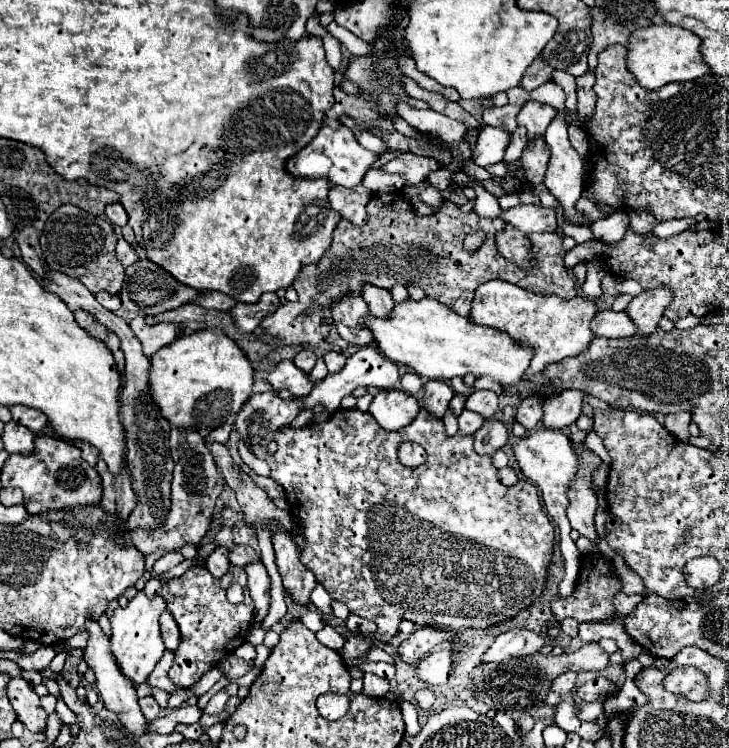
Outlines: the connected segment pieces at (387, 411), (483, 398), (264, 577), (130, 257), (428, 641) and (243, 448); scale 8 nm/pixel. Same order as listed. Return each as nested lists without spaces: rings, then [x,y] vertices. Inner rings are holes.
[[[380,390],[370,404],[370,414],[388,432],[408,426],[418,410],[420,404],[416,398],[404,390]]]
[[[476,390],[466,400],[466,410],[472,410],[482,418],[492,418],[498,410],[498,396],[492,390]]]
[[[252,562],[244,570],[248,574],[248,590],[254,600],[254,618],[256,622],[262,622],[270,606],[270,576],[262,562]]]
[[[120,238],[118,240],[118,246],[116,246],[116,256],[118,256],[118,260],[122,262],[122,266],[124,268],[128,268],[130,264],[134,264],[136,260],[138,260],[138,256],[136,256],[136,252],[134,252],[134,248],[124,240],[124,238]]]
[[[420,628],[410,634],[400,646],[398,654],[406,664],[418,664],[426,654],[430,654],[442,642],[454,642],[458,636],[452,630],[438,630],[438,628]]]
[[[238,440],[238,454],[243,462],[249,466],[258,475],[269,477],[270,468],[264,460],[256,458],[251,452],[250,448],[246,446],[244,440]]]

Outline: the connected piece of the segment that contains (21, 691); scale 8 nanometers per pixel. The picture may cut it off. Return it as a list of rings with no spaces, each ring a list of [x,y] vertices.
[[[10,678],[8,698],[16,712],[16,720],[22,722],[30,732],[44,732],[46,730],[46,712],[40,706],[40,698],[32,690],[24,678]]]

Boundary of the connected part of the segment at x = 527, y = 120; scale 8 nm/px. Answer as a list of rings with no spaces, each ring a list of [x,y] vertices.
[[[528,100],[518,114],[518,124],[524,124],[528,128],[528,138],[536,138],[546,132],[546,128],[556,118],[556,114],[558,114],[556,108]]]

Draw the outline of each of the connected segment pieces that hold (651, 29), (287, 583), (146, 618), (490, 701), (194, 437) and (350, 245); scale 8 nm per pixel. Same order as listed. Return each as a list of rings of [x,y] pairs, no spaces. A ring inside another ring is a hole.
[[[660,24],[636,28],[630,34],[626,68],[634,74],[636,82],[646,90],[658,90],[668,82],[688,82],[710,72],[710,68],[702,62],[702,54],[698,54],[698,46],[700,38],[690,30],[678,26]]]
[[[276,530],[272,536],[278,572],[282,576],[282,586],[294,604],[306,606],[310,602],[310,592],[316,586],[314,574],[302,566],[296,550],[296,542],[284,530]]]
[[[138,592],[134,600],[128,602],[126,608],[118,608],[114,612],[114,616],[110,618],[112,622],[112,636],[110,636],[110,652],[120,668],[120,672],[134,684],[142,684],[146,682],[146,678],[150,676],[150,672],[154,670],[154,666],[160,662],[162,654],[164,654],[164,644],[162,644],[162,636],[158,630],[158,618],[160,614],[166,610],[166,602],[164,598],[154,596],[154,600],[150,600],[144,592]]]
[[[598,642],[584,644],[578,652],[574,654],[532,654],[524,658],[508,658],[500,664],[482,664],[478,668],[478,682],[476,682],[476,698],[498,710],[498,712],[524,712],[528,708],[538,708],[544,706],[544,700],[550,692],[552,680],[560,676],[566,670],[604,670],[608,666],[608,654],[600,648]]]
[[[172,428],[170,432],[170,450],[174,458],[174,480],[172,480],[172,504],[174,510],[166,518],[166,526],[162,530],[138,530],[138,534],[128,534],[126,536],[116,536],[116,544],[132,544],[136,546],[144,556],[156,552],[158,548],[166,550],[180,550],[184,544],[198,544],[206,536],[208,528],[212,526],[214,520],[214,502],[222,492],[224,480],[218,474],[216,462],[206,448],[202,436],[194,430],[178,430]]]
[[[376,194],[368,202],[368,224],[354,226],[352,222],[340,220],[332,244],[316,264],[308,264],[300,270],[292,288],[298,292],[300,300],[296,304],[282,304],[272,316],[264,318],[260,326],[266,334],[280,340],[282,346],[304,346],[314,348],[326,340],[332,314],[330,304],[348,294],[348,290],[362,290],[362,282],[370,282],[378,288],[390,290],[394,284],[418,284],[424,292],[452,308],[456,314],[466,316],[470,312],[470,302],[474,290],[488,280],[504,280],[534,294],[556,294],[564,300],[576,296],[576,282],[572,274],[562,266],[564,248],[558,234],[530,234],[532,242],[532,268],[518,270],[512,262],[506,262],[494,246],[494,234],[506,224],[500,218],[480,218],[474,212],[460,212],[452,202],[446,202],[440,212],[418,218],[412,204],[400,194]],[[482,230],[488,238],[476,252],[466,252],[462,242],[466,234]]]

